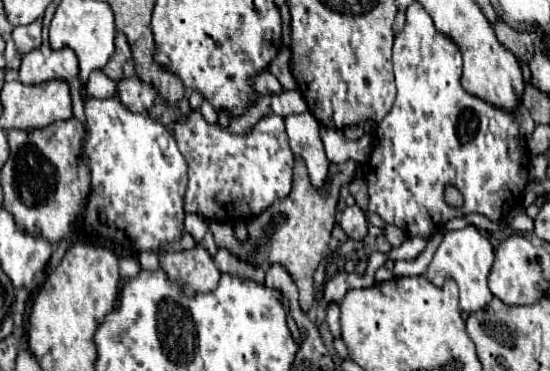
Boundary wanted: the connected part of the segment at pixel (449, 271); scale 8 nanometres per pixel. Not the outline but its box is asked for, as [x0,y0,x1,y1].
[426,226,494,314]

